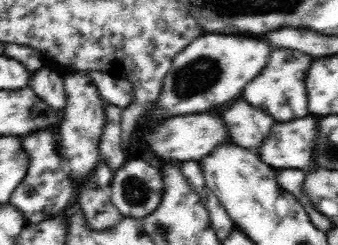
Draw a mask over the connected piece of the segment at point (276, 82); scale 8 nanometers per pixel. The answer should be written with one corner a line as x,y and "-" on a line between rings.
273,47
265,66
255,78
247,83
247,86
244,86
241,97
254,107
269,113
279,123
303,118
310,113
305,78
307,78
307,70
313,62
315,62
313,56
301,54
299,50

